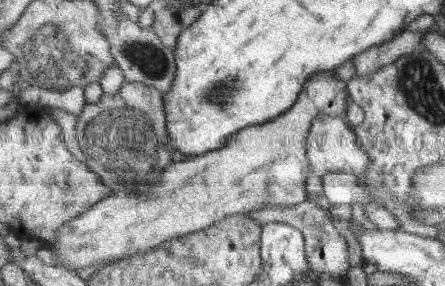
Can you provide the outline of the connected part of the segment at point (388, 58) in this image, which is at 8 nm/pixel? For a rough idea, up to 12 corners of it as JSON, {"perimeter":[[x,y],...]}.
{"perimeter":[[406,29],[353,59],[358,76],[408,55],[426,31]]}

